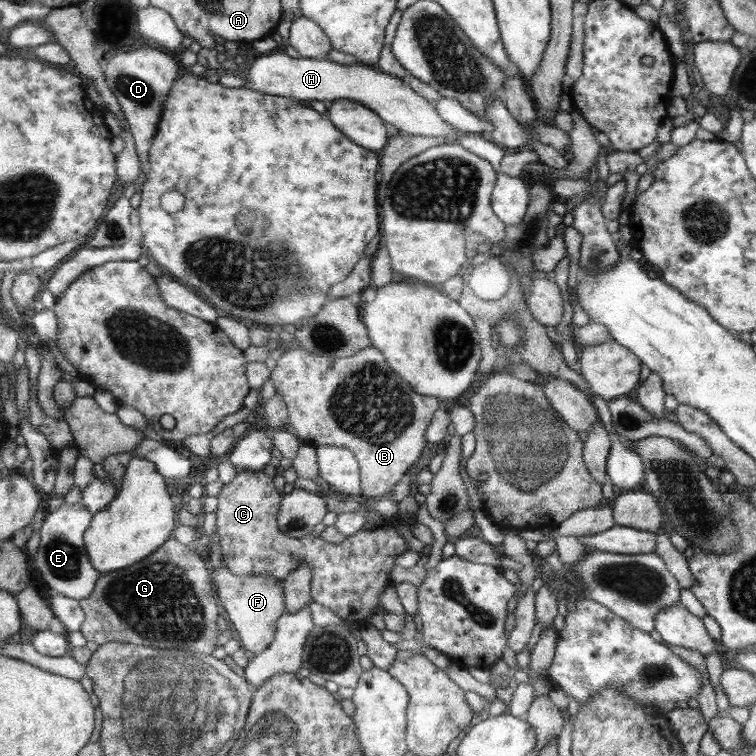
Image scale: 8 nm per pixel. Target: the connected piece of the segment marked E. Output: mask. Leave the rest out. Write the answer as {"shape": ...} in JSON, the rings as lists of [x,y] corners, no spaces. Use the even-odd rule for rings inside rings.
{"shape":[[[64,501],[56,511],[46,512],[39,532],[40,546],[33,559],[52,593],[80,602],[94,591],[101,574],[90,563],[83,540],[92,519],[93,514],[81,502],[69,504]]]}

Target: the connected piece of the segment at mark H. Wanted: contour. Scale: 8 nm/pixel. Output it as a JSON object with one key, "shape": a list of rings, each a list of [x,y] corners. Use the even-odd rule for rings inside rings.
{"shape":[[[269,53],[261,54],[252,65],[247,65],[242,77],[246,81],[244,88],[262,95],[290,97],[298,101],[354,100],[376,113],[389,127],[410,135],[445,139],[460,134],[460,131],[452,129],[452,126],[438,115],[434,103],[416,94],[404,80],[384,73],[376,66],[360,63],[344,66],[330,62],[327,58],[293,58],[287,54]]]}

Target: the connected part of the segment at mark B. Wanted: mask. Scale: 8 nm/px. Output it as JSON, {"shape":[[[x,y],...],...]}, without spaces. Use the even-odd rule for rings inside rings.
{"shape":[[[286,347],[271,371],[275,392],[282,395],[287,406],[289,423],[305,444],[338,446],[355,454],[359,461],[360,497],[364,499],[390,495],[406,470],[422,456],[428,425],[440,404],[436,397],[416,394],[384,360],[373,347],[336,359],[317,356],[300,347]]]}

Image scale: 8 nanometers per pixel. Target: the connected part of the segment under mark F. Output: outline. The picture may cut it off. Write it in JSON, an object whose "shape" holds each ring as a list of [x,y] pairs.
{"shape":[[[224,560],[218,568],[211,570],[210,577],[216,585],[220,605],[228,614],[228,624],[241,646],[250,656],[264,652],[274,640],[277,621],[287,613],[283,582],[264,575],[236,576],[226,567]]]}

